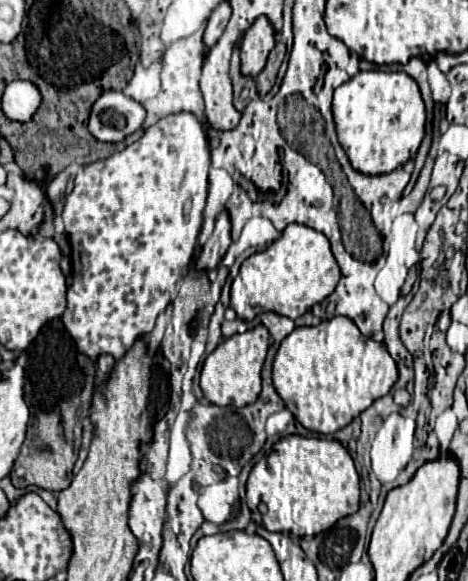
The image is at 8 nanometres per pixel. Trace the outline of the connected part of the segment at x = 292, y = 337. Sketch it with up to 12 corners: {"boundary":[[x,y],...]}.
{"boundary":[[349,317],[297,327],[273,387],[325,435],[387,395],[397,365]]}

